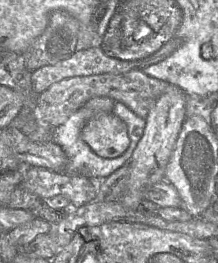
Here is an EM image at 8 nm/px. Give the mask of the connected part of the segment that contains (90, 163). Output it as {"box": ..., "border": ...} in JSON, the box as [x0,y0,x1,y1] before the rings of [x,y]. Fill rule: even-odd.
{"box":[53,97,145,180],"border":[[[95,97],[86,102],[80,109],[74,112],[66,122],[57,126],[53,132],[53,141],[58,144],[67,157],[67,165],[63,173],[67,175],[82,175],[91,180],[103,180],[118,168],[123,166],[132,157],[132,154],[140,141],[145,129],[145,119],[136,115],[132,110],[121,102],[115,102],[108,97]],[[98,113],[113,113],[127,125],[130,145],[127,150],[119,157],[108,159],[94,153],[81,137],[84,125]]]}

